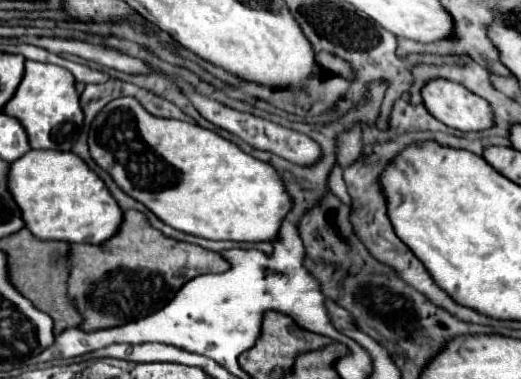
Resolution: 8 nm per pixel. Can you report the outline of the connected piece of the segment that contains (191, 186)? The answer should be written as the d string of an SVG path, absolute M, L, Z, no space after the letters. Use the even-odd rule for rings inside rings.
M136 97L110 101L90 127L90 155L134 199L144 203L170 227L212 241L262 243L276 241L284 217L292 209L280 173L244 153L236 143L222 139L196 123L152 117ZM139 135L160 157L148 163L124 163L124 137ZM168 137L168 145L164 145Z

